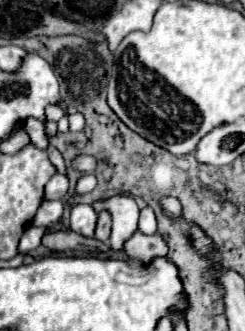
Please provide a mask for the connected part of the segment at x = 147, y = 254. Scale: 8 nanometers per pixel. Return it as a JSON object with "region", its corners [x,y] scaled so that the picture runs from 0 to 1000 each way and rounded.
{"region":[[[555,698],[506,740],[506,758],[522,764],[522,782],[555,801],[612,801],[637,776],[669,776],[686,764],[686,740],[669,740],[669,722],[653,710],[588,710]]]}

